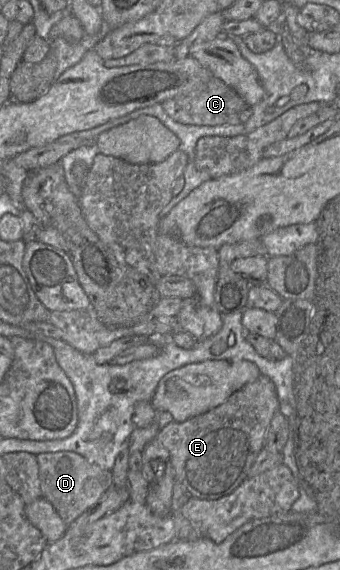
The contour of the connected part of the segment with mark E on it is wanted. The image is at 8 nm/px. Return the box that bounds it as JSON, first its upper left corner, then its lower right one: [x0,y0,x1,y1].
[155,374,279,500]

